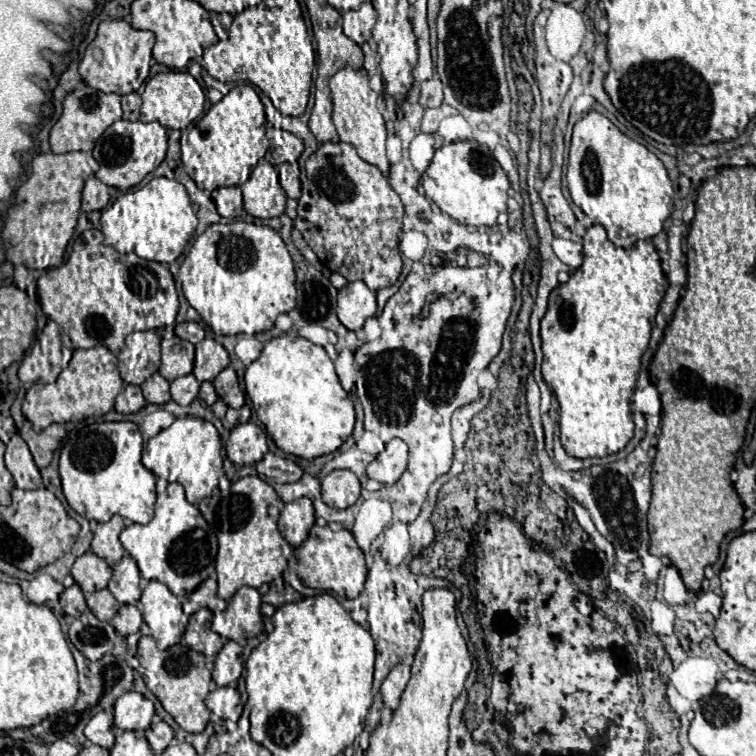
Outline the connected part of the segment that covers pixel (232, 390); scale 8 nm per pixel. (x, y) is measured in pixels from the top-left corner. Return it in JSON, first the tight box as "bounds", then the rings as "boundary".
{"bounds":[214,367,244,409],"boundary":[[[226,367],[224,371],[220,371],[220,375],[214,379],[214,387],[218,397],[232,409],[240,409],[244,405],[244,395],[240,391],[238,379],[236,379],[236,371],[234,367]]]}

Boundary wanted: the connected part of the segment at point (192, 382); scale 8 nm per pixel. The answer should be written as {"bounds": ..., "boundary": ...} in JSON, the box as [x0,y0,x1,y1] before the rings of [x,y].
{"bounds":[170,373,200,405],"boundary":[[[190,373],[190,375],[184,375],[184,377],[178,377],[170,383],[170,393],[172,393],[172,399],[178,403],[178,405],[190,405],[196,395],[198,395],[198,389],[200,389],[200,383],[196,381],[196,377]]]}

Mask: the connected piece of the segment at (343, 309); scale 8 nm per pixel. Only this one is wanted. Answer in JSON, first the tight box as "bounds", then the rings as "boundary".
{"bounds":[336,281,376,331],"boundary":[[[362,281],[348,283],[338,291],[336,313],[346,329],[360,331],[364,321],[376,313],[376,293]]]}

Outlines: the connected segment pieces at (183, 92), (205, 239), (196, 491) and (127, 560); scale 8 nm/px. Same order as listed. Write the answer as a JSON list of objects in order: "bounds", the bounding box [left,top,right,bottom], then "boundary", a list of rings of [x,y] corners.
[{"bounds":[141,71,204,129],"boundary":[[[188,71],[156,73],[144,87],[141,121],[158,121],[166,129],[186,129],[204,111],[204,91]]]},{"bounds":[178,221,296,335],"boundary":[[[236,221],[232,225],[210,225],[192,245],[190,253],[180,265],[178,277],[188,303],[200,313],[200,317],[212,327],[216,335],[256,335],[274,327],[280,313],[288,313],[296,307],[296,273],[292,257],[280,239],[280,235],[266,225],[250,225]]]},{"bounds":[142,417,222,505],"boundary":[[[178,417],[170,427],[162,429],[146,443],[142,451],[142,463],[156,477],[170,483],[178,481],[186,491],[188,503],[198,505],[202,499],[212,495],[212,491],[218,487],[218,477],[222,475],[220,435],[210,421],[196,417]]]},{"bounds":[108,553,140,605],"boundary":[[[126,553],[122,557],[122,561],[114,567],[114,575],[108,583],[110,593],[114,595],[114,599],[122,605],[136,605],[140,599],[140,571],[136,561]]]}]

